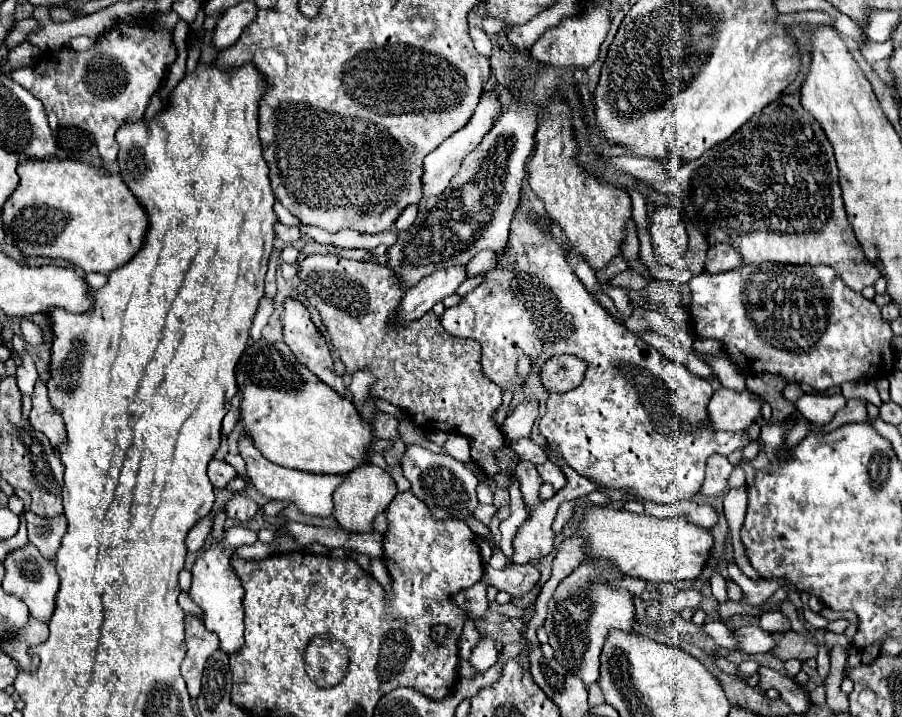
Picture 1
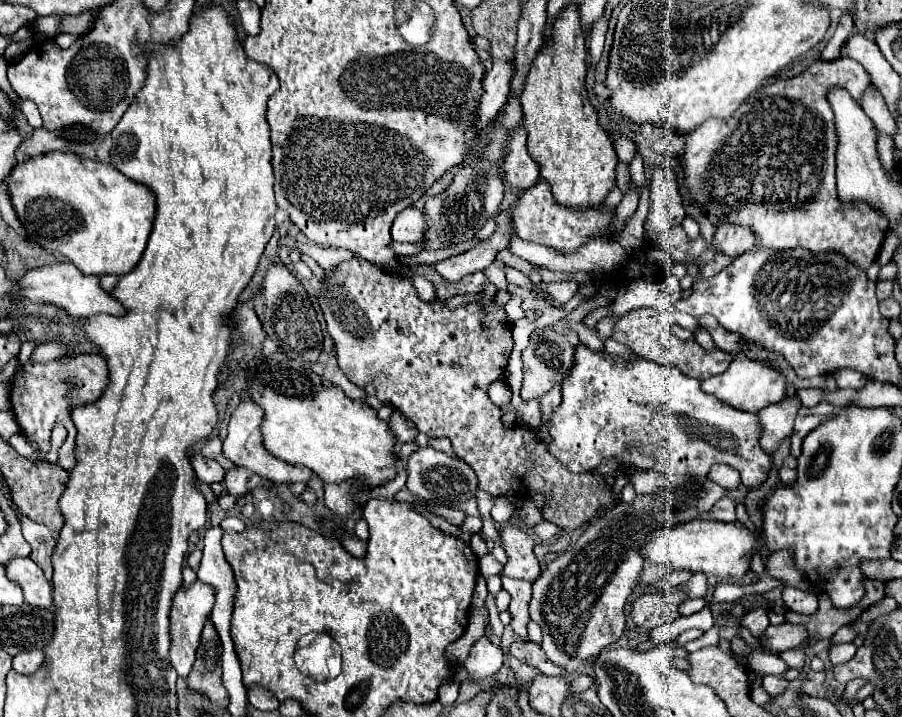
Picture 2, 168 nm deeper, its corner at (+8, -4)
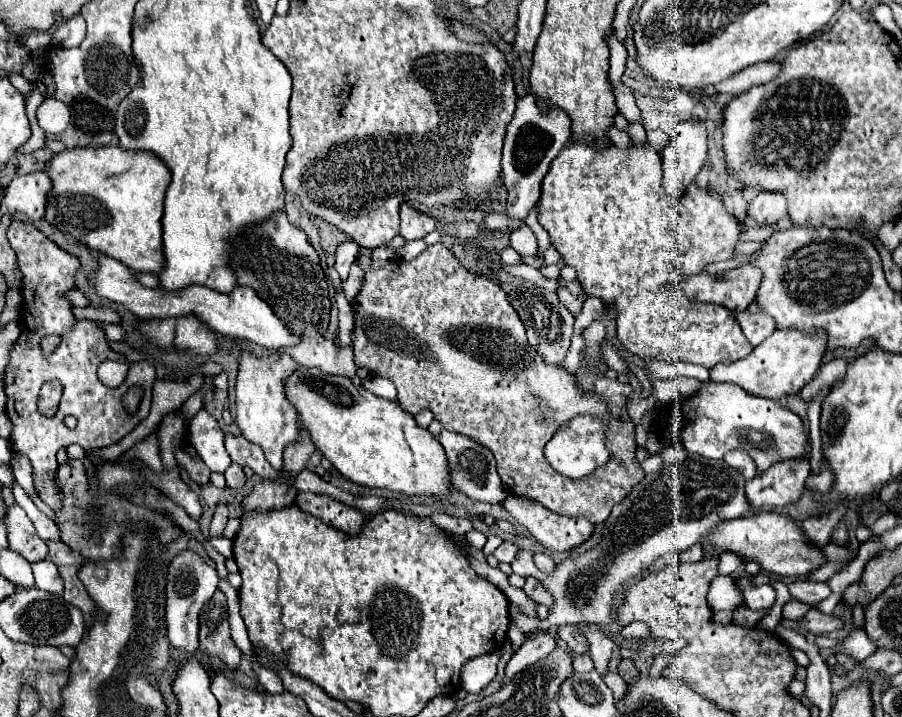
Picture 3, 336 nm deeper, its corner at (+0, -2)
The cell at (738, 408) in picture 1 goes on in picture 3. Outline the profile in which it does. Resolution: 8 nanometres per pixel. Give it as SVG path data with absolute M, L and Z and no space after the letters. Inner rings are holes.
M774 330L774 334L766 338L760 346L756 346L748 358L730 364L716 364L710 370L710 380L732 382L754 396L782 400L792 394L798 394L804 388L804 384L808 384L814 378L814 374L820 368L820 358L824 356L824 352L826 352L824 332L806 336L796 330Z

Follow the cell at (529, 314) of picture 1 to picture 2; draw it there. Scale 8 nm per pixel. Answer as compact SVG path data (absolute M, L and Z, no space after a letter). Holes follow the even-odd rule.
M580 344L576 348L576 356L574 356L576 364L572 368L572 374L566 378L566 382L562 384L562 404L556 408L556 412L552 414L550 422L552 422L552 428L550 428L550 454L562 464L566 466L570 472L574 474L580 474L580 472L590 472L590 470L596 470L600 466L600 462L604 458L610 458L610 456L616 456L620 460L620 466L622 468L638 468L638 470L654 470L654 472L660 472L660 474L682 474L682 476L706 476L708 470L714 466L714 464L728 464L728 466L734 466L740 476L742 476L742 484L746 488L758 488L766 482L768 478L768 472L772 468L772 456L760 446L760 438L762 438L762 426L758 422L758 416L756 414L748 414L744 410L732 410L732 406L726 406L726 402L720 402L718 398L712 398L712 394L704 394L700 390L700 382L696 378L688 378L686 374L682 374L678 368L674 366L664 366L664 364L656 364L656 362L650 362L650 360L644 360L644 358L636 358L636 360L624 360L620 356L612 356L608 352L594 352L590 348L586 348L584 344Z

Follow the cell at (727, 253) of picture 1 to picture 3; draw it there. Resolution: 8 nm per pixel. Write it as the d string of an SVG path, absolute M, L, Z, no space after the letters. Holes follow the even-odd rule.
M770 192L758 194L750 202L746 214L756 226L778 226L778 230L790 226L786 216L786 200L780 194L770 194Z

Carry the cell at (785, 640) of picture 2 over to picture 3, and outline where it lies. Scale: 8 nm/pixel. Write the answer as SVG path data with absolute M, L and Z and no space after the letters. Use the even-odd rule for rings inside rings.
M810 608L808 614L798 620L798 626L802 632L810 632L810 634L830 634L834 630L838 630L842 626L842 622L836 616L826 616L822 612L818 612L816 608Z

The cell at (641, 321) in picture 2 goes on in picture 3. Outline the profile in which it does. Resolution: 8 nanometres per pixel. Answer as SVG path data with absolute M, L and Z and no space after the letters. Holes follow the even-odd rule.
M566 144L544 176L538 222L550 234L550 244L560 252L560 258L576 268L584 292L598 296L604 304L612 304L618 310L618 340L632 354L640 358L654 356L666 362L700 364L710 370L714 364L736 362L752 352L732 312L716 304L690 302L680 290L662 288L668 284L674 286L688 274L698 274L706 264L732 258L742 224L722 202L710 198L710 192L700 190L696 184L688 186L680 202L670 202L662 188L660 154L650 144L644 144L644 150L634 150L630 144L626 150L608 146L602 152L586 144Z

